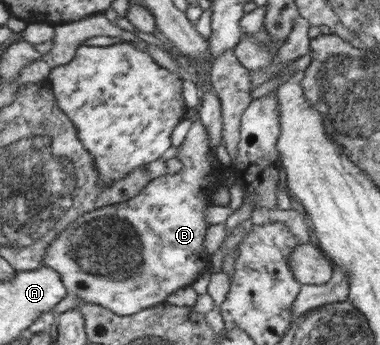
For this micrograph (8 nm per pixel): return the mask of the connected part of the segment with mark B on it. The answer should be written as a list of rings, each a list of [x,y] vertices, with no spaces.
[[[200,120],[193,122],[176,155],[183,165],[179,172],[153,179],[150,186],[134,199],[95,209],[78,217],[47,250],[44,267],[55,268],[62,275],[69,293],[81,297],[85,303],[111,308],[122,316],[138,314],[157,306],[177,290],[193,285],[208,269],[211,261],[212,253],[207,253],[205,249],[210,226],[206,213],[212,205],[209,194],[222,186],[224,172],[228,169],[223,163],[212,162],[211,140],[203,123]]]

